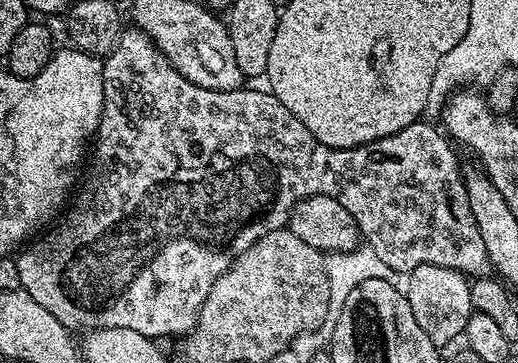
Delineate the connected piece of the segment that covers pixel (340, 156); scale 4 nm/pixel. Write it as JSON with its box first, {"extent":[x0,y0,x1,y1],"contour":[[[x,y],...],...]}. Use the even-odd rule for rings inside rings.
{"extent":[16,29,490,341],"contour":[[[136,29],[122,30],[113,50],[104,56],[101,72],[103,73],[101,120],[95,132],[97,146],[94,149],[92,146],[91,149],[91,162],[99,163],[99,175],[97,175],[97,183],[91,183],[89,187],[91,191],[81,192],[87,195],[105,193],[105,215],[103,219],[101,217],[87,219],[89,223],[87,235],[81,235],[81,239],[73,243],[67,243],[67,229],[59,231],[50,226],[42,239],[35,240],[33,244],[30,242],[16,256],[21,290],[27,292],[35,301],[39,301],[39,305],[43,305],[43,309],[47,309],[51,317],[55,317],[66,327],[135,329],[135,333],[143,333],[154,341],[161,341],[164,335],[175,335],[174,337],[188,335],[197,326],[197,314],[201,312],[203,301],[207,301],[207,293],[211,293],[211,285],[215,285],[215,281],[219,281],[219,277],[223,277],[223,273],[229,271],[230,265],[240,255],[247,253],[247,249],[251,249],[255,241],[267,237],[267,233],[282,230],[288,224],[293,206],[299,200],[309,199],[312,195],[339,197],[343,209],[347,209],[357,223],[360,238],[375,251],[376,256],[384,264],[398,273],[411,272],[419,265],[439,265],[447,269],[455,269],[466,277],[490,274],[487,249],[483,249],[483,237],[479,237],[479,225],[475,225],[475,217],[471,217],[471,201],[467,201],[463,167],[457,164],[457,155],[453,152],[454,144],[440,130],[437,132],[431,124],[425,123],[426,121],[407,125],[407,129],[399,129],[399,133],[391,137],[383,137],[379,141],[371,141],[367,145],[328,147],[311,133],[311,129],[307,129],[307,125],[303,125],[303,121],[299,121],[299,117],[295,117],[295,113],[291,113],[291,109],[283,105],[283,101],[276,99],[268,90],[216,91],[203,89],[187,81],[187,77],[183,77],[183,73],[179,73],[179,69],[175,69],[171,61],[167,61],[167,57],[163,57],[159,48],[142,31]]]}

